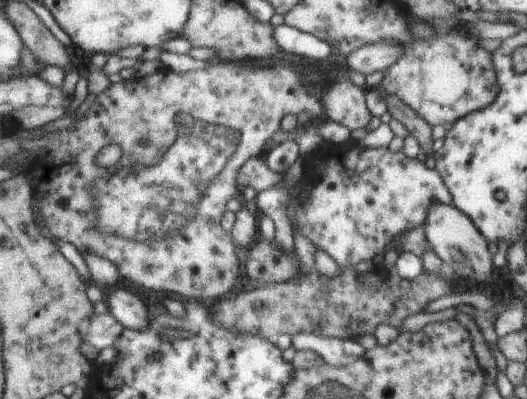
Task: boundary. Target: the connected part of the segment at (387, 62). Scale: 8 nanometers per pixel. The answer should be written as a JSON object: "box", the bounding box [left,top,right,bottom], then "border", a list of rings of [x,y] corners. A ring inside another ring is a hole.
{"box":[346,42,403,76],"border":[[[373,42],[372,45],[364,45],[346,56],[349,69],[367,76],[376,71],[386,71],[401,56],[403,46],[397,42]]]}

